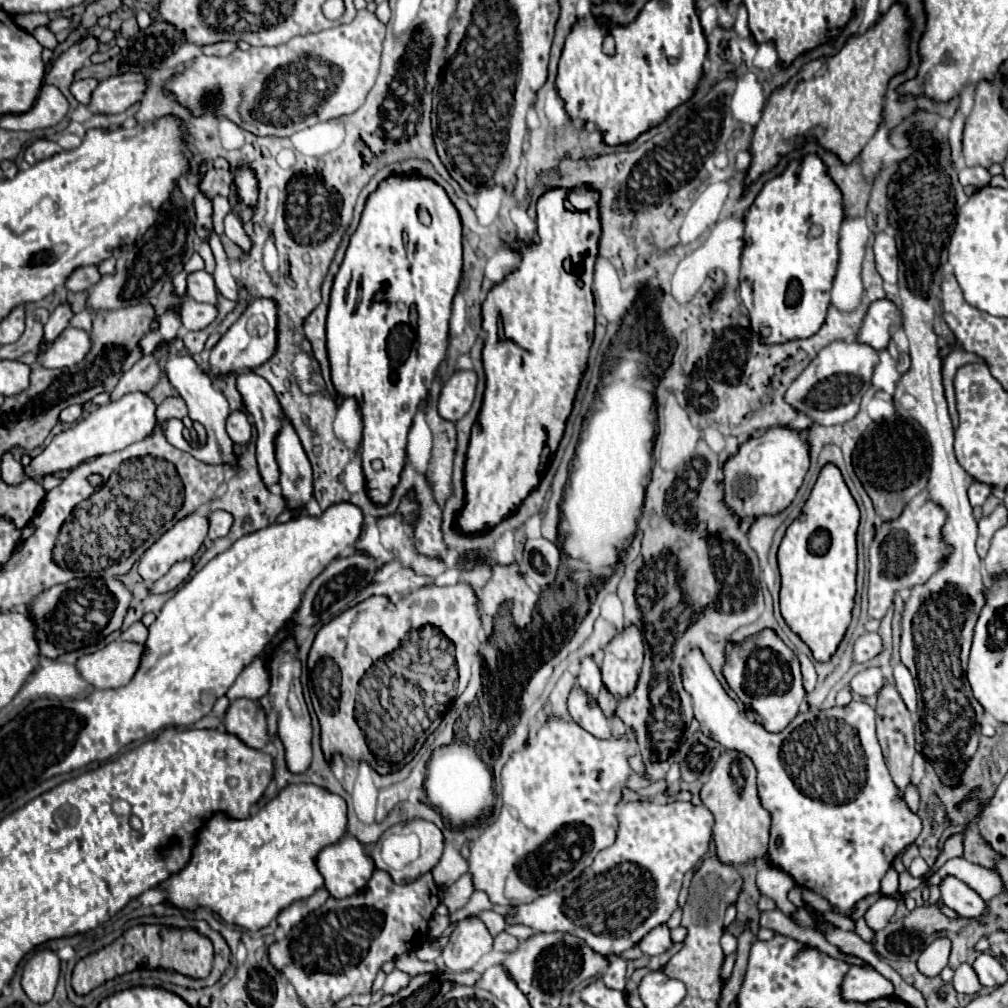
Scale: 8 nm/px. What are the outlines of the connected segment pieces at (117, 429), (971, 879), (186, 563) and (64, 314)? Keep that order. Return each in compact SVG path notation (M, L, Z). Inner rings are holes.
M144 392L124 394L120 400L110 402L106 406L98 406L88 418L76 422L72 428L60 432L46 450L32 460L26 468L26 474L34 480L42 480L46 474L54 474L58 470L70 470L80 462L96 458L98 454L110 454L116 450L124 450L126 446L148 438L156 428L156 402Z
M952 858L948 860L942 868L938 868L928 880L926 884L940 884L942 878L946 876L954 876L962 882L966 882L972 890L976 890L984 900L994 898L996 894L1000 894L1002 890L1002 882L998 882L998 874L990 872L982 866L976 866L964 858Z
M182 560L182 562L176 562L160 580L156 580L150 588L152 592L156 594L164 594L164 592L170 592L170 590L176 590L188 576L190 576L190 570L192 570L192 560Z
M62 302L58 304L52 314L50 314L50 320L46 322L44 326L44 342L52 342L54 338L58 338L58 334L68 328L70 320L72 320L74 312L72 312L72 306L68 302Z

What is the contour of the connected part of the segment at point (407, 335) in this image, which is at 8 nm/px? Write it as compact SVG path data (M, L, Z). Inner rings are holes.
M418 172L414 174L392 174L388 178L384 178L378 188L368 196L360 224L356 228L356 232L350 238L350 246L346 250L344 262L334 278L334 286L332 286L332 298L330 298L330 310L328 310L328 324L326 324L326 332L328 332L328 358L330 358L330 368L332 368L332 382L336 386L336 392L340 396L354 396L360 404L362 410L362 418L364 418L364 434L362 434L362 470L368 482L368 494L376 504L386 504L392 496L394 486L400 480L400 472L404 468L406 462L406 438L408 438L408 430L412 426L414 414L418 410L418 404L422 398L426 398L432 380L436 378L436 370L440 366L440 362L446 358L446 346L448 346L448 320L450 320L450 308L452 308L452 298L458 290L460 284L460 272L462 272L462 222L460 222L460 214L456 210L456 206L452 204L452 200L448 198L446 190L436 184L430 178L420 176ZM424 206L428 208L430 216L432 216L432 224L424 226L418 216L416 216L416 208ZM380 460L384 462L382 470L374 470L372 462Z

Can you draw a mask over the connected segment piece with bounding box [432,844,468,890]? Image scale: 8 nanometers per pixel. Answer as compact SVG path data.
M446 844L444 854L442 854L438 866L432 870L434 880L438 882L438 886L446 890L448 886L452 886L466 872L468 872L466 858L452 844Z

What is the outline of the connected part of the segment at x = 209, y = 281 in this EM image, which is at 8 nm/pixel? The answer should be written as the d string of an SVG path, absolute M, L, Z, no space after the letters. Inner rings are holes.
M196 270L192 274L188 274L188 286L186 286L186 294L190 298L194 298L196 302L208 302L208 304L216 304L216 286L214 286L214 278L206 272L206 270Z

